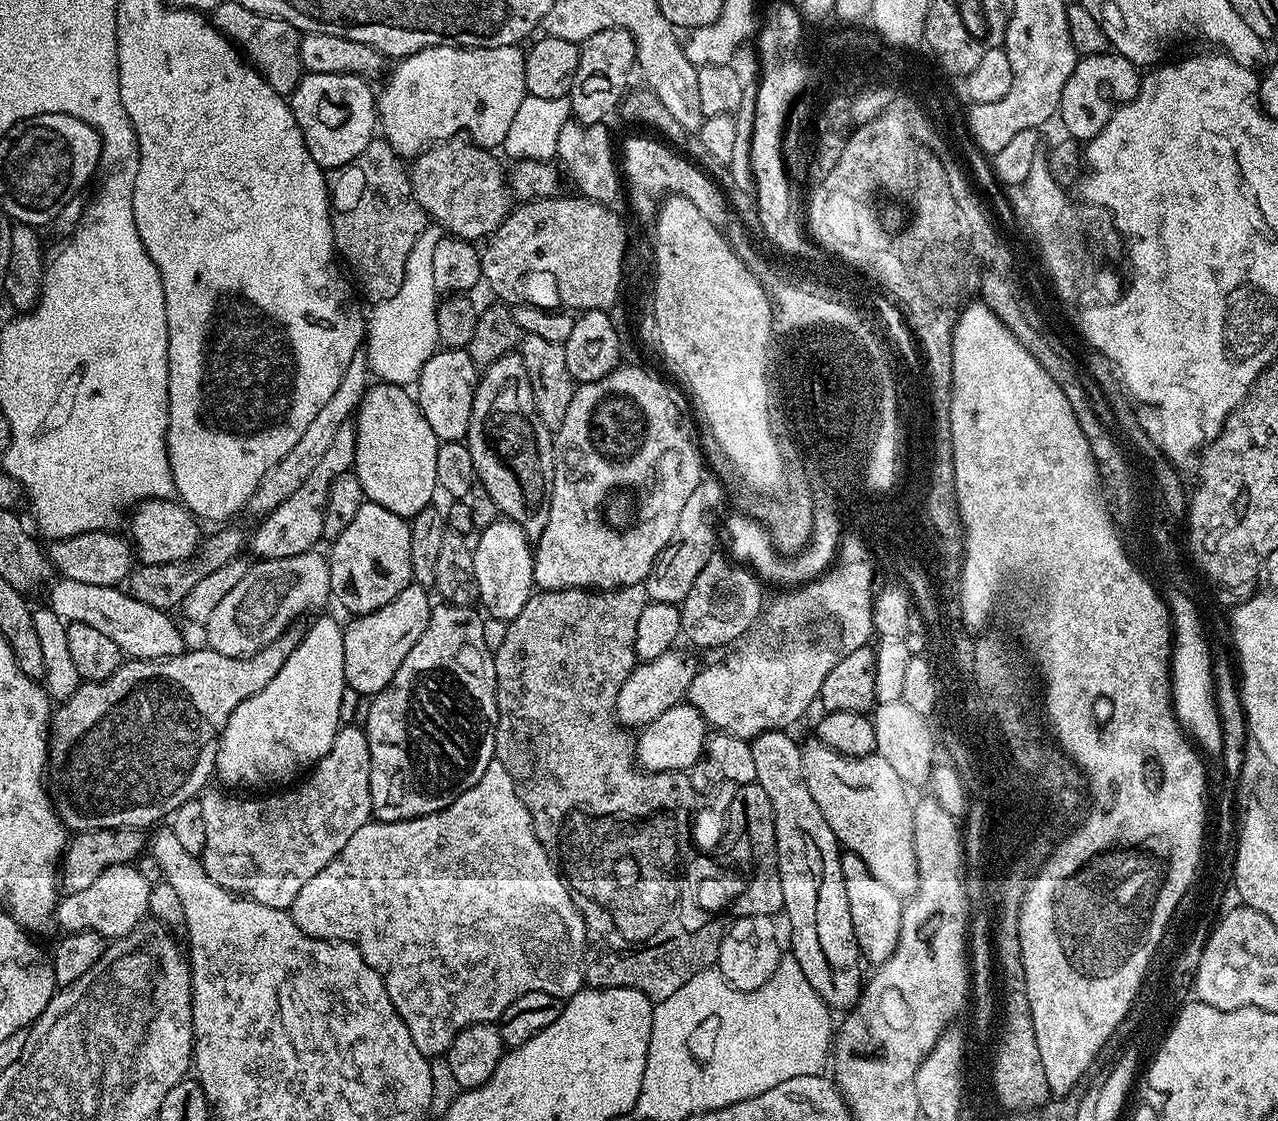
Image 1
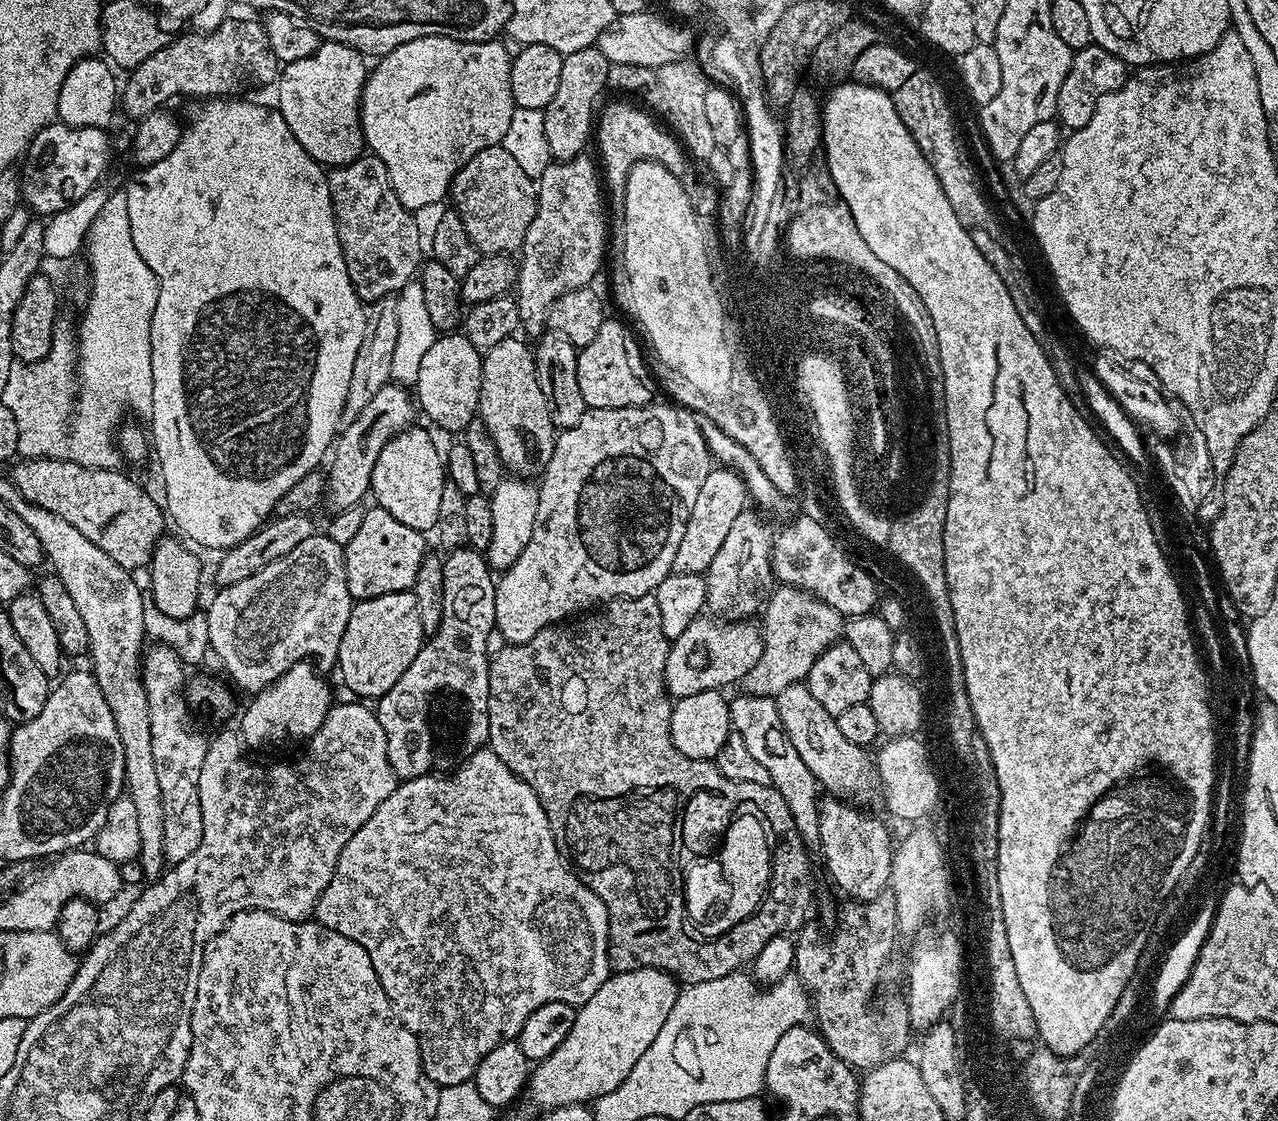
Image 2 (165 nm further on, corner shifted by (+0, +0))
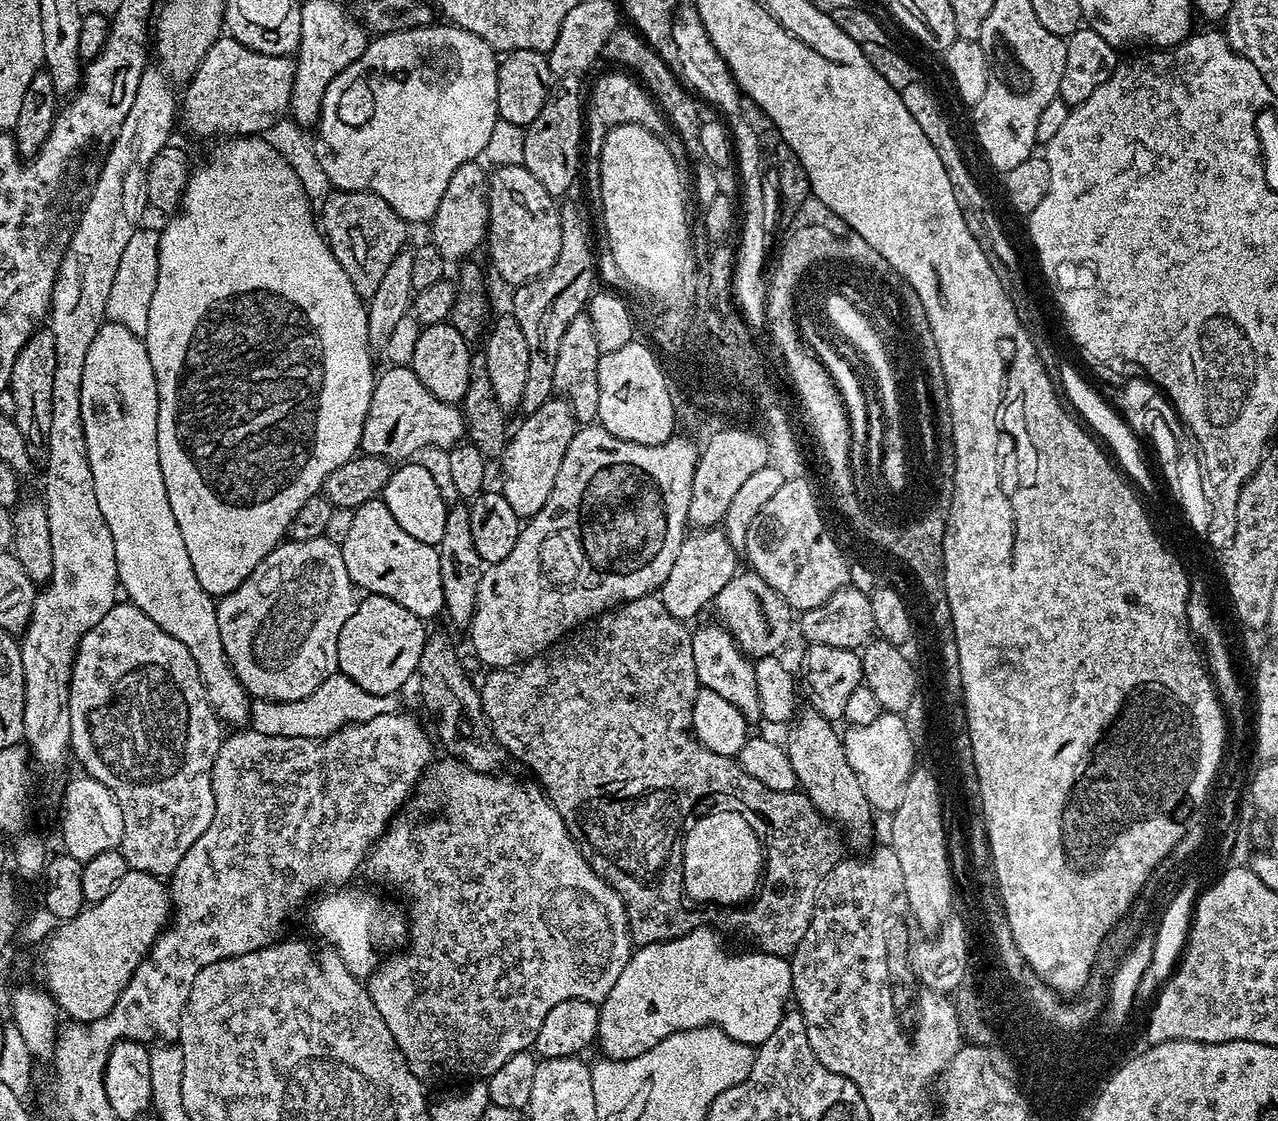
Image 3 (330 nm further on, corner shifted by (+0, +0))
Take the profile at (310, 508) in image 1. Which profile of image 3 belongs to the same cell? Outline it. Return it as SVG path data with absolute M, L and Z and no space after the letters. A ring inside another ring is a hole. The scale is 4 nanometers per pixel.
M388 366L377 375L372 401L362 426L360 452L365 456L383 456L389 462L404 462L424 447L449 449L465 439L463 411L455 404L443 404L408 366Z

